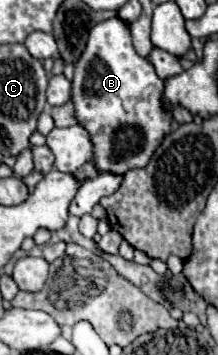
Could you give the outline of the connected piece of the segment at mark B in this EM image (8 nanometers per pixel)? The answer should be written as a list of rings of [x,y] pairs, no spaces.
[[[119,17],[105,19],[97,23],[89,31],[89,41],[85,47],[85,53],[81,55],[81,61],[75,65],[75,77],[73,77],[73,89],[71,99],[75,103],[75,117],[77,123],[81,123],[93,137],[93,151],[95,151],[95,165],[97,169],[103,169],[107,173],[123,175],[127,169],[147,165],[151,155],[155,153],[157,145],[163,141],[165,133],[171,127],[171,113],[163,109],[161,105],[161,91],[163,91],[163,79],[155,75],[155,69],[145,57],[139,57],[131,45],[131,33],[127,23],[123,23]]]

